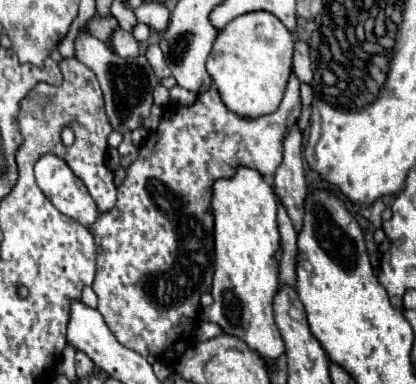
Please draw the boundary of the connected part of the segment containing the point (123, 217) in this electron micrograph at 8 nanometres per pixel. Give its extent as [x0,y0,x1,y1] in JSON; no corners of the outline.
[34,75,300,365]

